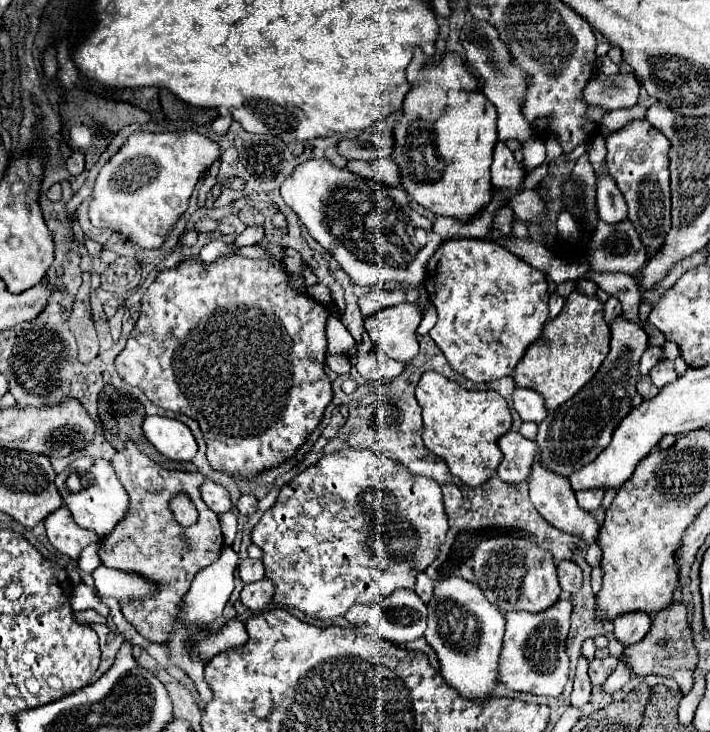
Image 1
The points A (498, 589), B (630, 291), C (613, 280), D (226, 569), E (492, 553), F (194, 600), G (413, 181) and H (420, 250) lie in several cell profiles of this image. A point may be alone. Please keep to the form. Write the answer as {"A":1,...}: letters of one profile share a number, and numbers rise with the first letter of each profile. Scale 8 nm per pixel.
{"A":1,"B":2,"C":2,"D":3,"E":1,"F":3,"G":4,"H":5}

